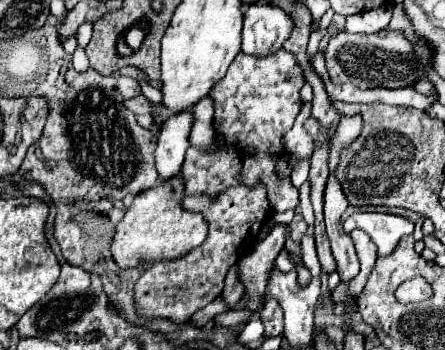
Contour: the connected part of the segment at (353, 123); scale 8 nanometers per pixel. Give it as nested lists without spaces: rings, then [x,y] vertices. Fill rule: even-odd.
[[[342,117],[338,131],[332,139],[332,151],[330,151],[330,161],[338,161],[340,157],[340,149],[346,147],[348,143],[352,143],[352,139],[356,139],[356,135],[360,135],[362,129],[362,119],[356,117]]]

